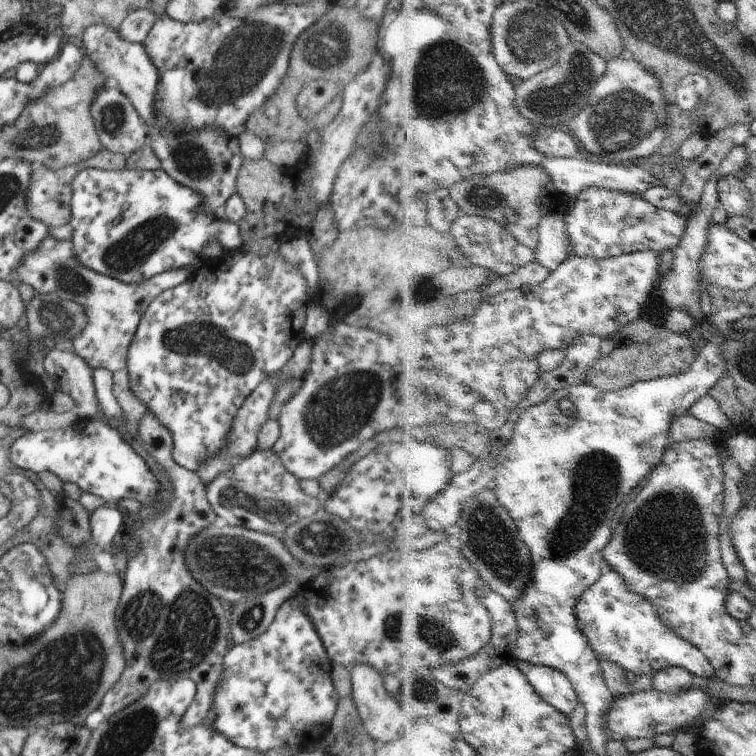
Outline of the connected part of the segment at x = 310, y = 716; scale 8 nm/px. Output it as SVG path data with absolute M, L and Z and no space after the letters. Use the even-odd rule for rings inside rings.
M299 590L278 607L272 624L254 640L234 645L223 658L221 680L217 682L212 710L213 729L230 742L250 750L276 748L305 748L318 743L330 731L330 723L340 698L333 685L334 666L325 655L323 642L306 613L302 592Z

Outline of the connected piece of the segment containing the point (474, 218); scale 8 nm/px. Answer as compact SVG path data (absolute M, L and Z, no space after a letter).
M462 214L453 226L452 234L474 265L488 267L502 276L518 272L537 260L537 252L520 242L520 239L501 222L479 214Z

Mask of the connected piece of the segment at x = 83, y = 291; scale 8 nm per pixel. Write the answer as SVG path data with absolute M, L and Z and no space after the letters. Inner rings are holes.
M48 234L37 249L29 252L29 256L26 255L21 260L17 272L10 280L14 286L30 284L40 295L56 293L83 305L87 312L86 326L68 346L92 369L105 368L113 373L127 368L128 347L141 316L150 303L158 298L159 294L184 282L190 276L190 272L191 266L182 267L163 272L138 284L126 284L84 266L73 255L71 240L58 240Z

